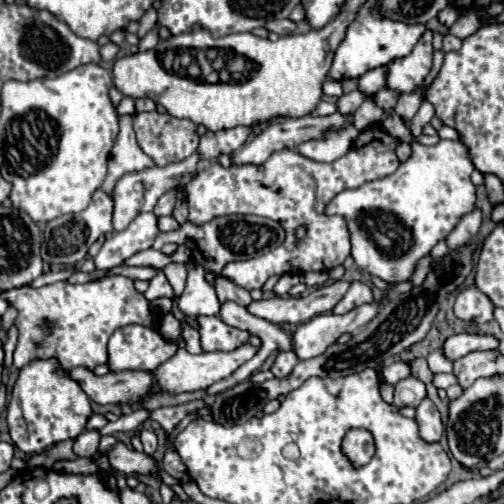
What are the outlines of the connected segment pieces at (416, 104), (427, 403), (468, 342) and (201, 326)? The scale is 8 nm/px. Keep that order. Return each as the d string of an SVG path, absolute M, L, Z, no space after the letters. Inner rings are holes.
M422 88L416 92L416 94L404 94L404 96L400 96L400 100L398 100L398 104L394 106L394 112L404 120L404 122L410 122L412 120L412 116L418 112L418 108L420 108L420 92L422 92Z
M426 398L418 408L416 408L416 422L420 428L420 438L428 444L440 442L442 434L444 434L444 426L440 420L440 412L436 410L436 406L432 404L430 398Z
M458 334L458 336L450 336L444 342L444 354L450 360L458 360L470 352L476 350L496 350L500 344L500 340L496 336L488 336L488 334Z
M196 316L196 322L202 338L202 350L206 352L234 350L240 344L248 342L248 338L252 336L250 332L224 324L218 316Z

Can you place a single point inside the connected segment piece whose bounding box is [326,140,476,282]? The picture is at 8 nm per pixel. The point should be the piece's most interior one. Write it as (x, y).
(393, 221)

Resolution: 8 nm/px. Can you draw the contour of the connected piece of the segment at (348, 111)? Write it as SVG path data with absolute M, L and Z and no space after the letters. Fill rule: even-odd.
M354 90L354 92L350 92L350 94L342 94L342 96L338 98L338 102L336 102L338 112L344 114L344 116L352 116L366 98L370 98L370 96L362 94L360 90Z

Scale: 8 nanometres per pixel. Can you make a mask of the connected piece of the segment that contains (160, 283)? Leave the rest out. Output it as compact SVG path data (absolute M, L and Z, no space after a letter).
M157 270L157 275L150 281L148 290L146 290L146 298L148 300L158 300L168 296L170 299L179 300L179 297L174 293L165 274L161 270Z

